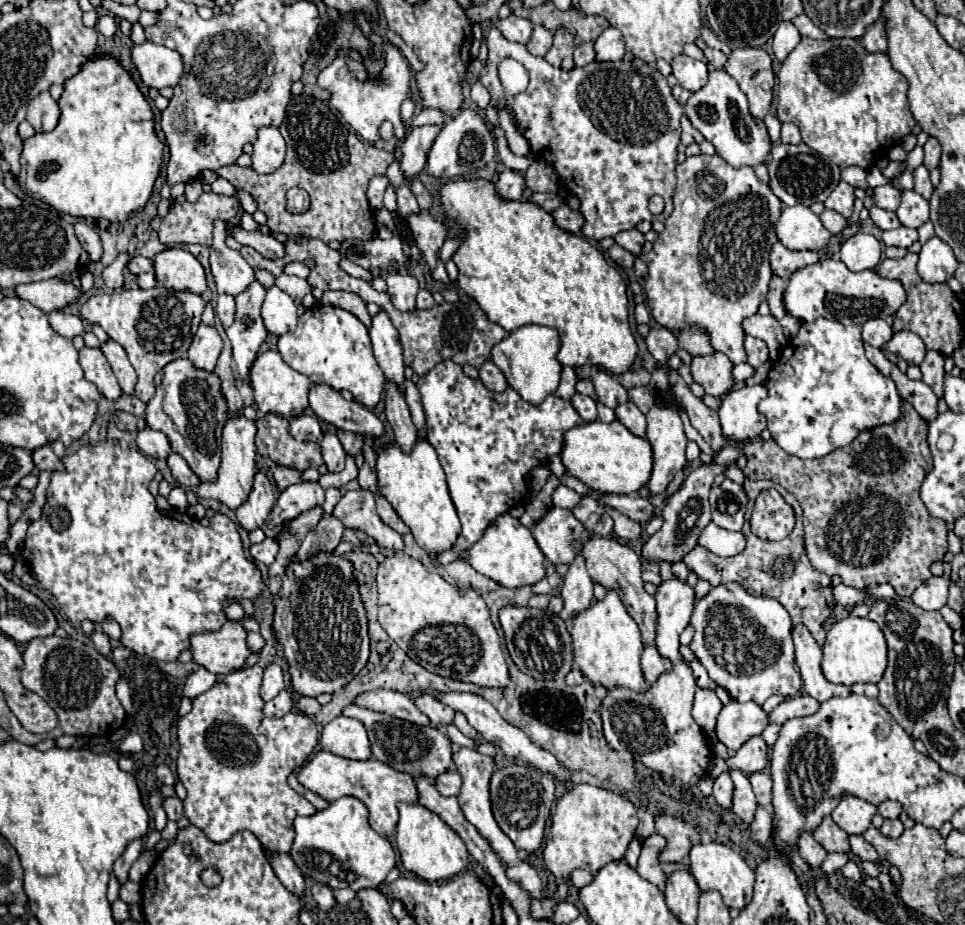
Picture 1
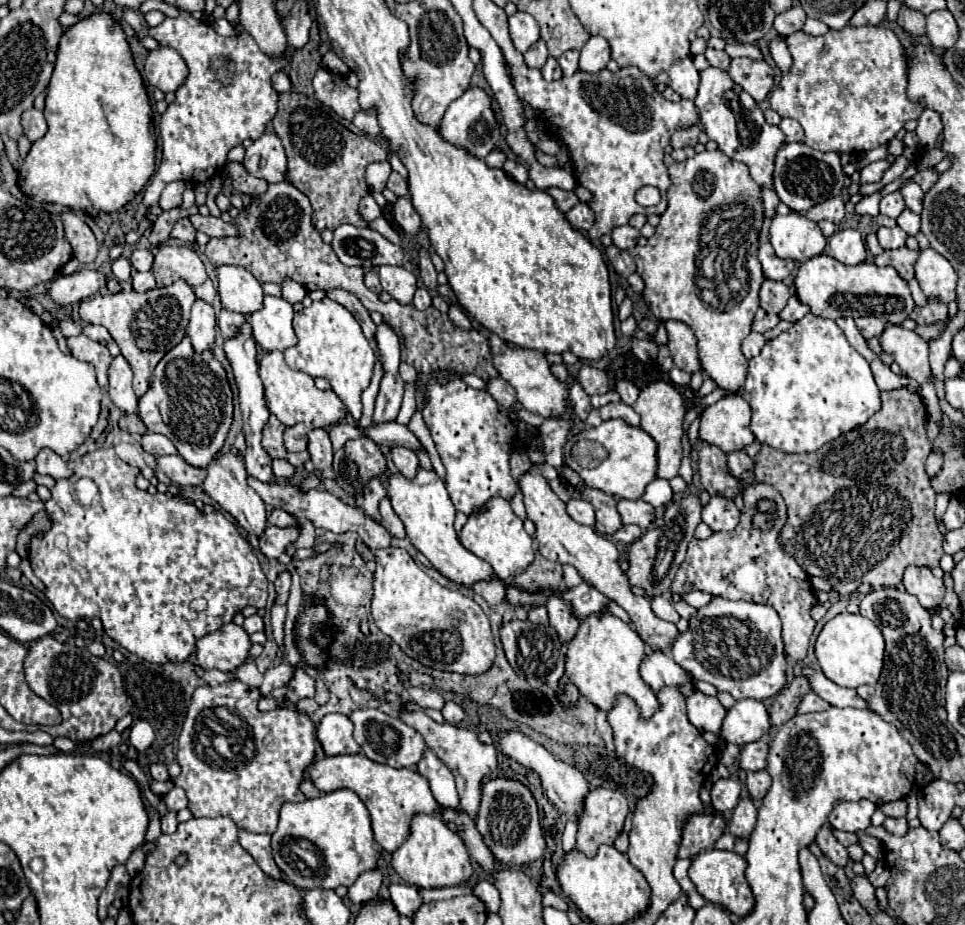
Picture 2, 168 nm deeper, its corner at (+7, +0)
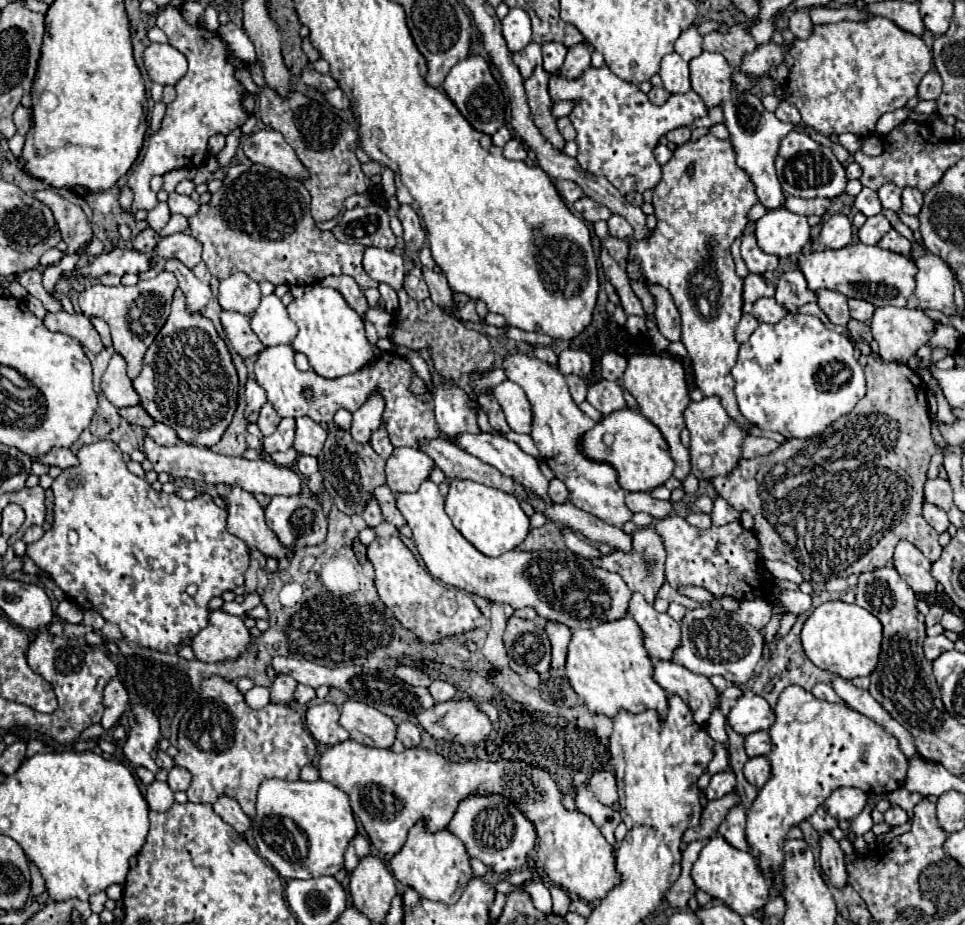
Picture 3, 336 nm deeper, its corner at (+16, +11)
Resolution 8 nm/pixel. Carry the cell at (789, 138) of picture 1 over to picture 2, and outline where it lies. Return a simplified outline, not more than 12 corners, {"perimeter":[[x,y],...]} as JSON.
{"perimeter":[[781,119],[779,129],[787,143],[805,139],[803,127],[795,119]]}

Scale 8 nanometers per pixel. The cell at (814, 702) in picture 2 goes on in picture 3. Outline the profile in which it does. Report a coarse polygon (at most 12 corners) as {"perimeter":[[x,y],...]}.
{"perimeter":[[816,684],[810,692],[828,702],[840,702],[830,684]]}

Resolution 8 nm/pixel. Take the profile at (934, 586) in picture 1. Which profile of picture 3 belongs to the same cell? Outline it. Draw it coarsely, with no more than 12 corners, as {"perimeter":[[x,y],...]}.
{"perimeter":[[898,542],[894,568],[916,594],[936,590],[932,564],[914,544]]}

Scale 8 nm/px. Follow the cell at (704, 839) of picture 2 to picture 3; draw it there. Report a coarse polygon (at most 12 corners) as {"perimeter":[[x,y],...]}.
{"perimeter":[[736,796],[710,800],[702,810],[700,824],[688,828],[684,844],[714,836]]}

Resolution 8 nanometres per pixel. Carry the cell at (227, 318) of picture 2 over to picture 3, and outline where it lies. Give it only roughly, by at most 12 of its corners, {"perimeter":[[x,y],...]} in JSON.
{"perimeter":[[222,310],[220,320],[242,358],[264,348],[248,316]]}

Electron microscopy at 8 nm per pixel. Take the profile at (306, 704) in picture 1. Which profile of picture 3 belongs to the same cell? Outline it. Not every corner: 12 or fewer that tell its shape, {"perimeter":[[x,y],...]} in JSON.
{"perimeter":[[298,684],[294,700],[298,704],[310,702],[314,688]]}

